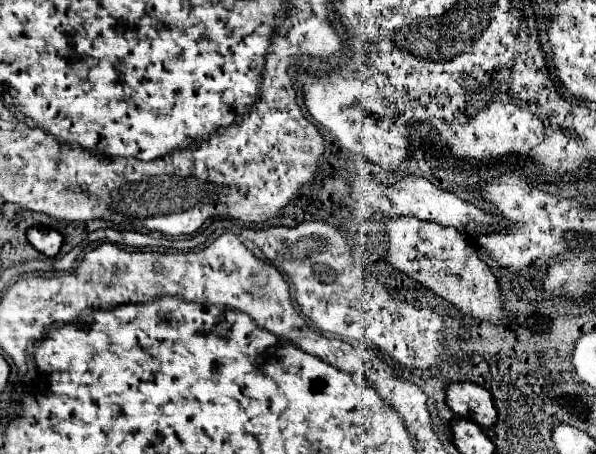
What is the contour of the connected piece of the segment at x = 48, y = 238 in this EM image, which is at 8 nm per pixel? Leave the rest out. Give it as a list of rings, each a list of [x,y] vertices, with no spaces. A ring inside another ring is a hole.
[[[33,226],[31,230],[27,230],[27,240],[35,250],[39,250],[41,254],[45,254],[49,258],[57,256],[57,252],[63,244],[63,238],[57,230],[47,230],[41,226]]]

